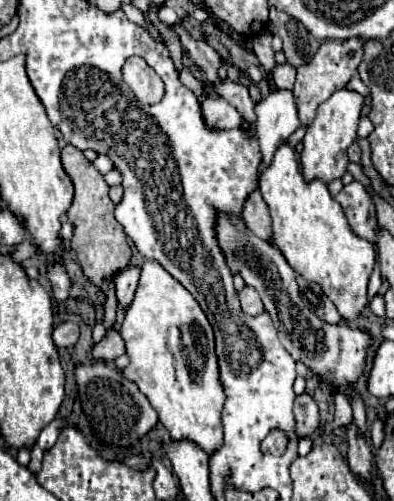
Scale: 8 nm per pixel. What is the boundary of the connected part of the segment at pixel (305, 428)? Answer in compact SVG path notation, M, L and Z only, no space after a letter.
M307 393L297 395L295 399L295 431L297 431L297 439L305 439L305 437L313 437L313 433L317 433L319 429L319 409L317 403L313 401L313 397L309 397Z

